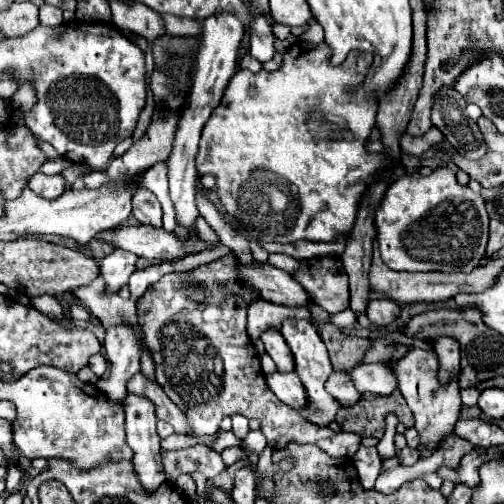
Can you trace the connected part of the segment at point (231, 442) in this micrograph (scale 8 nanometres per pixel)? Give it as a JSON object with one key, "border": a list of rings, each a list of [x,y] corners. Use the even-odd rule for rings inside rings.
{"border":[[[220,430],[220,434],[218,434],[218,440],[216,440],[216,444],[214,444],[214,450],[222,452],[224,448],[228,448],[228,446],[238,446],[238,444],[240,444],[240,440],[234,436],[234,432]]]}

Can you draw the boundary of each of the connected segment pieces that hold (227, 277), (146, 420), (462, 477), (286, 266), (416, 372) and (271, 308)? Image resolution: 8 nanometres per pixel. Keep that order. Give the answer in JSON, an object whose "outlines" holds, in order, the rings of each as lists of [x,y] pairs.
{"outlines":[[[[224,256],[198,266],[192,272],[194,282],[206,286],[206,298],[202,302],[190,300],[184,294],[182,280],[176,274],[162,276],[138,300],[140,326],[144,330],[144,342],[148,342],[156,362],[158,384],[164,388],[168,398],[186,412],[194,436],[216,434],[224,416],[242,414],[250,420],[260,420],[260,432],[264,432],[268,446],[274,450],[280,450],[290,442],[314,444],[336,460],[350,460],[356,454],[362,436],[334,432],[326,426],[304,420],[298,410],[284,406],[268,388],[258,352],[246,334],[244,298],[260,296],[244,290],[234,262],[234,256]]],[[[128,394],[128,398],[122,402],[124,404],[124,412],[126,412],[126,442],[128,446],[134,450],[134,468],[140,476],[142,486],[146,486],[148,492],[156,490],[156,486],[160,486],[166,476],[164,476],[164,468],[160,462],[160,436],[156,432],[156,406],[140,396],[140,394]]],[[[490,448],[490,452],[486,456],[478,456],[476,452],[468,452],[462,462],[460,462],[460,470],[454,472],[452,468],[438,468],[436,474],[442,480],[450,480],[450,482],[464,482],[466,486],[476,486],[478,484],[478,466],[484,464],[484,460],[492,460],[492,458],[500,458],[502,452],[496,448]]],[[[270,254],[270,256],[268,256],[268,262],[270,262],[274,268],[280,268],[280,270],[290,272],[290,274],[292,274],[292,270],[296,270],[296,266],[298,266],[298,262],[296,262],[294,258],[286,256],[286,254]]],[[[422,348],[408,350],[406,356],[400,358],[400,362],[396,362],[396,366],[392,366],[392,370],[398,378],[398,390],[402,392],[402,396],[406,398],[406,402],[414,414],[416,430],[422,436],[422,444],[426,444],[428,448],[436,448],[440,444],[440,440],[454,430],[458,412],[462,408],[458,378],[452,378],[450,382],[442,384],[438,380],[438,368],[440,368],[440,362],[438,362],[436,352],[422,350]]],[[[252,300],[247,308],[247,332],[251,339],[258,339],[266,330],[280,330],[288,318],[310,320],[311,314],[300,306],[282,306],[266,300]]]]}

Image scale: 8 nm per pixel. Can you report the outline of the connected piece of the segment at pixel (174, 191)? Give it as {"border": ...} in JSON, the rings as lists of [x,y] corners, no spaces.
{"border":[[[216,14],[208,20],[204,20],[202,36],[200,36],[200,54],[198,54],[198,68],[192,80],[190,90],[190,102],[180,118],[180,130],[176,132],[176,142],[172,150],[172,158],[168,160],[168,182],[170,182],[170,198],[176,210],[176,224],[182,226],[188,232],[188,238],[196,240],[198,232],[194,230],[196,218],[200,218],[196,208],[196,180],[198,172],[194,166],[198,140],[200,140],[200,126],[208,120],[208,114],[212,112],[212,106],[220,102],[220,94],[224,92],[224,86],[228,84],[228,78],[236,72],[236,58],[238,58],[238,46],[244,38],[244,28],[240,26],[238,18],[232,18],[230,14]]]}

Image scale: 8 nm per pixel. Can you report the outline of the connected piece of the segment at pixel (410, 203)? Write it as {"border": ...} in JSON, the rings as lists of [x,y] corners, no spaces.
{"border":[[[448,168],[428,176],[406,174],[396,178],[374,214],[380,256],[392,270],[406,272],[468,272],[486,254],[488,212],[480,194],[456,182]]]}

